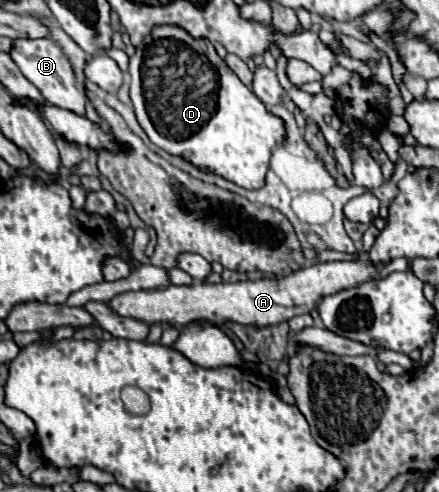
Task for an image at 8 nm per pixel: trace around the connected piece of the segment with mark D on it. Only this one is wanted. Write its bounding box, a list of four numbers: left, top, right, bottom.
[142,26,286,188]

